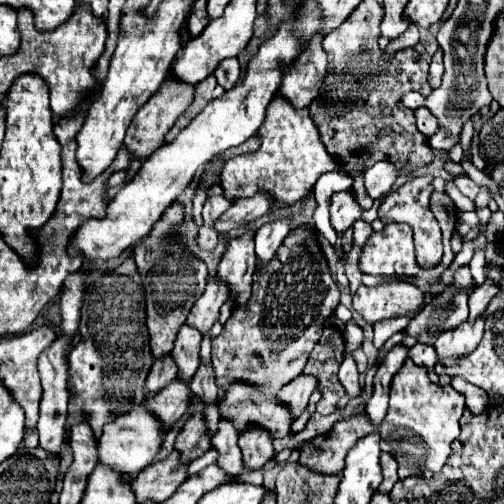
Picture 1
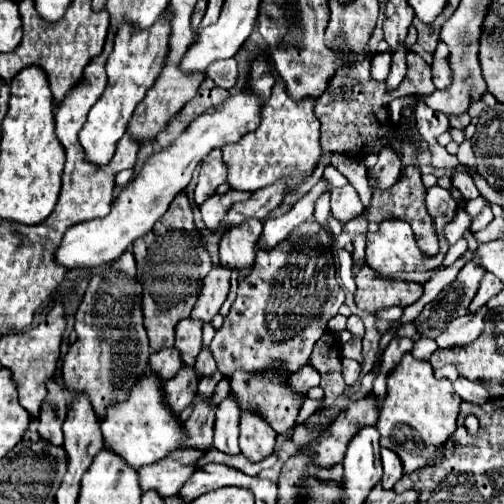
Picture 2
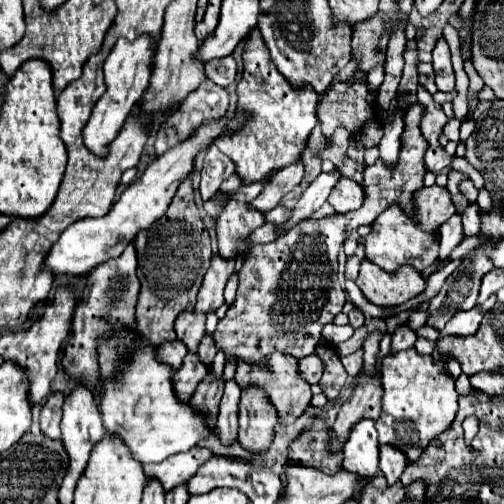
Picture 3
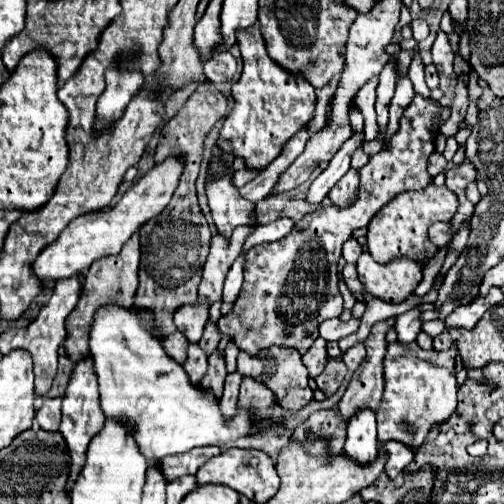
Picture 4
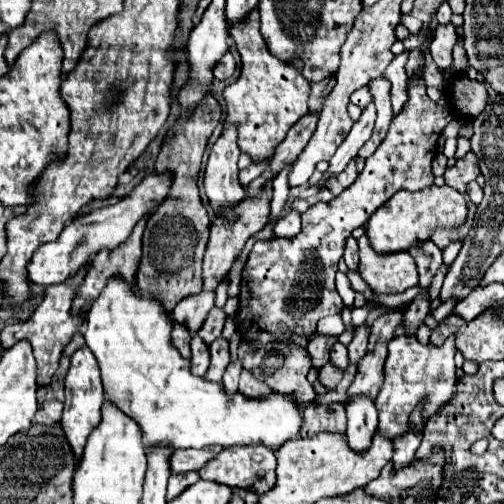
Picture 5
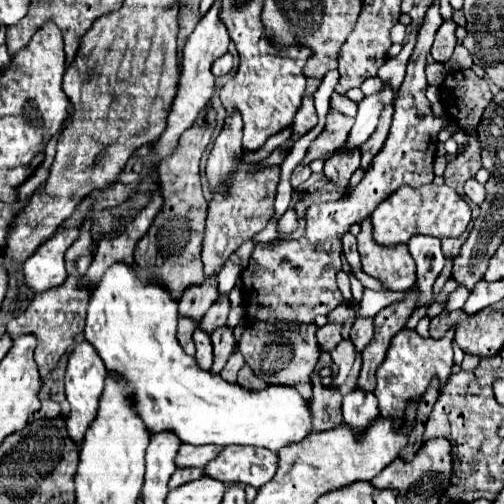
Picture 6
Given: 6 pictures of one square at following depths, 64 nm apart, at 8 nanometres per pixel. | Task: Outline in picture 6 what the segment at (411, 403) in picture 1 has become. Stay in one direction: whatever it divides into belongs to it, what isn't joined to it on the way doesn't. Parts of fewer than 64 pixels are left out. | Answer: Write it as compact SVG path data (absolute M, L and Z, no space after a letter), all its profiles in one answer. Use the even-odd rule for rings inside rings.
M400 330L388 348L386 360L378 368L378 386L376 386L376 398L382 418L394 420L394 428L398 430L404 422L404 412L408 404L416 398L420 398L426 388L430 386L432 378L438 378L440 390L448 382L448 376L452 374L452 340L454 332L448 330L442 340L432 338L420 338L414 330Z

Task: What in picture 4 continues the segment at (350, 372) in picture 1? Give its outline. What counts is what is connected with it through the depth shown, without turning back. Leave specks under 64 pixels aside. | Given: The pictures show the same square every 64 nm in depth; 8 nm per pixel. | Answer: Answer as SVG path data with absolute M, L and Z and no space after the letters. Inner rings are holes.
M356 344L354 348L350 348L344 356L342 356L342 360L344 360L344 364L348 366L348 370L356 370L358 366L360 366L360 362L364 360L364 356L366 356L366 348L362 346L362 344Z

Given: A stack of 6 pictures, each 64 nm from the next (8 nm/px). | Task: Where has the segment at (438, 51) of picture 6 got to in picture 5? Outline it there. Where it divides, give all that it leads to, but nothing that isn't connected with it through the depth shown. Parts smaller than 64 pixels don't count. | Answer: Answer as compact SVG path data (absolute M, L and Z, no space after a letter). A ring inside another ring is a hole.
M452 24L438 26L434 32L434 40L430 44L430 54L442 72L452 68L452 48L454 48L456 40L458 40L458 36L456 36L456 30Z

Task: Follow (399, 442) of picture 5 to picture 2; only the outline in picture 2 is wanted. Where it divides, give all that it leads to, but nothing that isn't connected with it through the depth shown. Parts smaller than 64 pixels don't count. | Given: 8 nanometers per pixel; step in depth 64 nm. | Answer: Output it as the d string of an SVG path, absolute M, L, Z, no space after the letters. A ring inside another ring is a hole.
M382 450L382 466L384 466L384 478L382 478L382 488L392 488L400 478L402 478L402 464L396 454L390 450Z

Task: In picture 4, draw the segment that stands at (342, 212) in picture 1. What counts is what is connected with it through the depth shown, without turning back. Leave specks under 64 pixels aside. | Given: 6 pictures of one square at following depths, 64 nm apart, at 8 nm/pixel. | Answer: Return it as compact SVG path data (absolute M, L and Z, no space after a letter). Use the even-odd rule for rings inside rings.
M348 170L346 176L340 178L340 182L336 182L336 186L332 188L330 192L330 200L332 204L340 206L340 208L346 208L348 204L352 204L352 200L356 200L356 190L360 186L360 180L358 180L358 170Z

